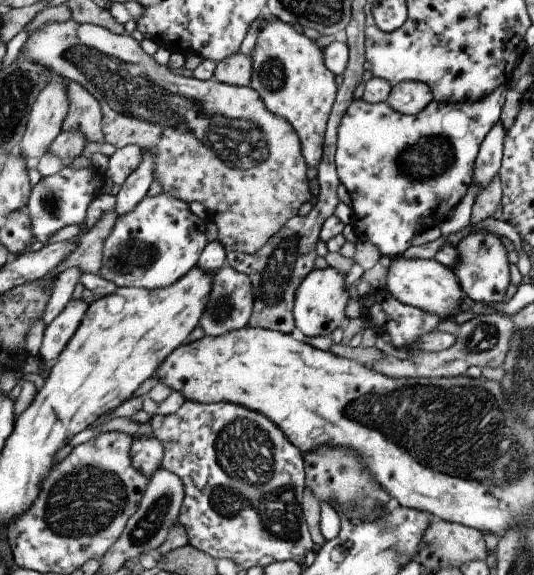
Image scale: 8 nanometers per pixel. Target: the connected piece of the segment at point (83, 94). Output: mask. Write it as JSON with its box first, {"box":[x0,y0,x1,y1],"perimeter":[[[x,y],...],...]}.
{"box":[60,80,105,143],"perimeter":[[[71,80],[65,83],[65,95],[68,108],[60,131],[81,131],[87,142],[105,143],[100,129],[102,113],[98,100],[80,83]]]}

